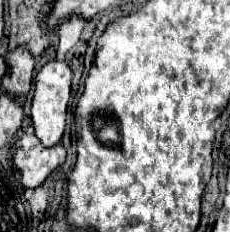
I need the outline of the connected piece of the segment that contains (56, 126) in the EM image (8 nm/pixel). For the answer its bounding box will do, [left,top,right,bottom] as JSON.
[31,61,73,147]

